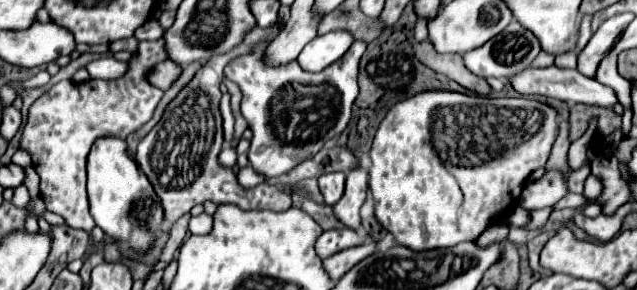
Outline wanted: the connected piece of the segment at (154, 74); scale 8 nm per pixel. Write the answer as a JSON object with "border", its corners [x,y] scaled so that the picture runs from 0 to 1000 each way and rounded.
{"border":[[[256,207],[256,214],[243,221],[243,241],[237,241],[237,255],[231,255],[231,276],[246,303],[262,310],[278,276],[281,255],[284,255],[284,228],[278,228],[275,214]]]}

